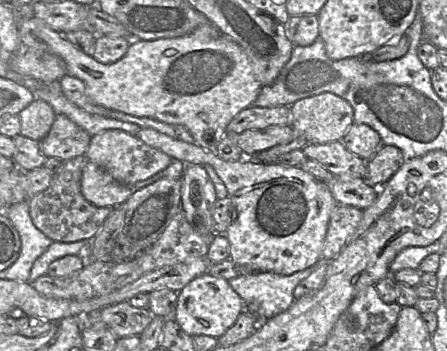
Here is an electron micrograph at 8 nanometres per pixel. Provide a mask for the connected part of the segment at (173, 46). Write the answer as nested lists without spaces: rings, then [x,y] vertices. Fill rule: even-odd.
[[[36,17],[24,20],[18,29],[23,47],[59,56],[65,62],[67,74],[84,83],[87,96],[95,103],[135,117],[183,125],[194,138],[194,144],[212,153],[216,152],[229,122],[240,111],[253,106],[263,87],[254,75],[247,54],[212,23],[201,25],[192,33],[177,38],[152,41],[132,39],[127,53],[112,64],[102,64],[94,57],[78,50],[63,34],[52,30]],[[209,133],[213,133],[212,140],[207,140]]]

